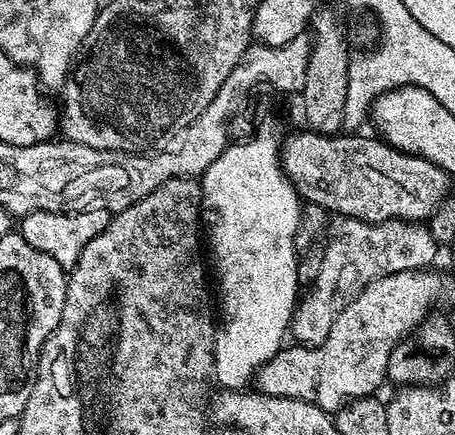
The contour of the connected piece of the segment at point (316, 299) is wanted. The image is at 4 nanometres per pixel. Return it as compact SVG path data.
M339 217L336 222L333 232L326 238L328 241L323 249L323 266L316 271L311 290L308 293L306 290L298 298L295 314L291 318L290 336L295 336L294 340L300 345L306 345L308 349L315 349L321 343L325 343L337 315L370 281L376 281L386 273L427 269L437 251L437 244L430 235L428 226L423 223L376 223L358 221L355 217Z

